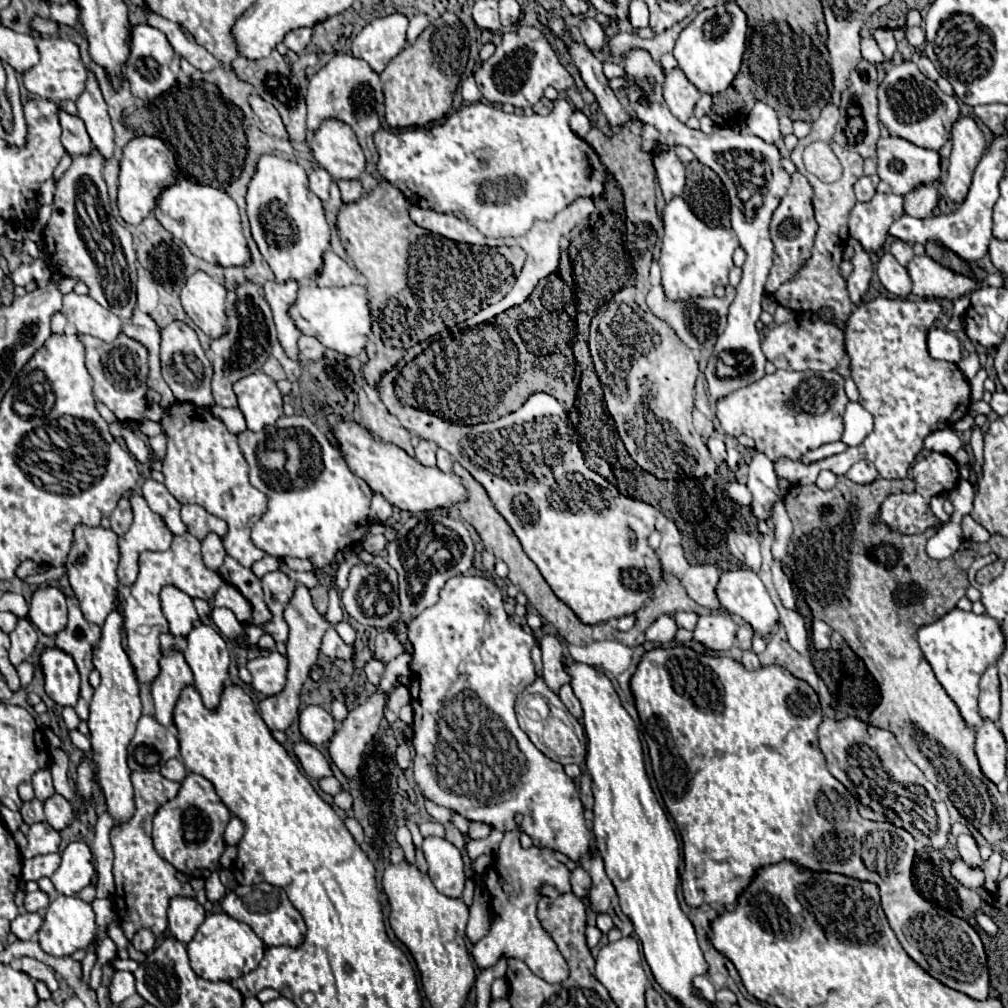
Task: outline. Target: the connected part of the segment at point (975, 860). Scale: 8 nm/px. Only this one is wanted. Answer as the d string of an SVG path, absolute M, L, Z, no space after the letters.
M958 834L956 842L958 842L958 852L960 852L962 860L970 868L982 868L984 866L982 858L978 854L978 846L976 846L976 842L974 842L974 838L970 834Z

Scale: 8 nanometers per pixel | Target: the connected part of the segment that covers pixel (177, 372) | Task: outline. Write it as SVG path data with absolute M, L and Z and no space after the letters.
M174 320L170 326L166 326L162 330L160 358L162 358L162 376L164 376L166 384L170 386L172 394L178 402L198 404L200 408L212 408L214 406L214 398L212 398L212 390L210 390L212 364L206 358L196 332L188 324Z

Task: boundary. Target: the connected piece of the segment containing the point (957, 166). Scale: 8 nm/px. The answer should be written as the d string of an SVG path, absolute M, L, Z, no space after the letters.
M962 116L952 128L952 144L946 194L952 202L962 204L962 200L966 200L974 168L986 150L986 140L978 124L972 118Z

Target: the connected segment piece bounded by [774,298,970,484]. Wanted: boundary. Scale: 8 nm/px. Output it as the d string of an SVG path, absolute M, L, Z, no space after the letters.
M876 298L872 302L860 304L846 322L846 352L850 356L852 380L858 384L860 390L860 404L874 416L874 430L866 436L860 446L852 446L842 454L834 454L830 458L818 460L814 464L802 464L800 460L776 460L774 470L780 478L790 480L792 484L814 484L818 472L830 470L834 474L846 474L852 464L858 460L870 460L878 474L888 480L902 480L908 476L908 468L914 462L916 454L922 450L922 442L930 432L942 430L958 422L962 416L968 414L970 408L970 384L966 376L960 372L956 364L934 360L928 354L926 334L932 328L934 320L940 316L942 308L936 300L922 298L922 300L908 300L908 298Z

